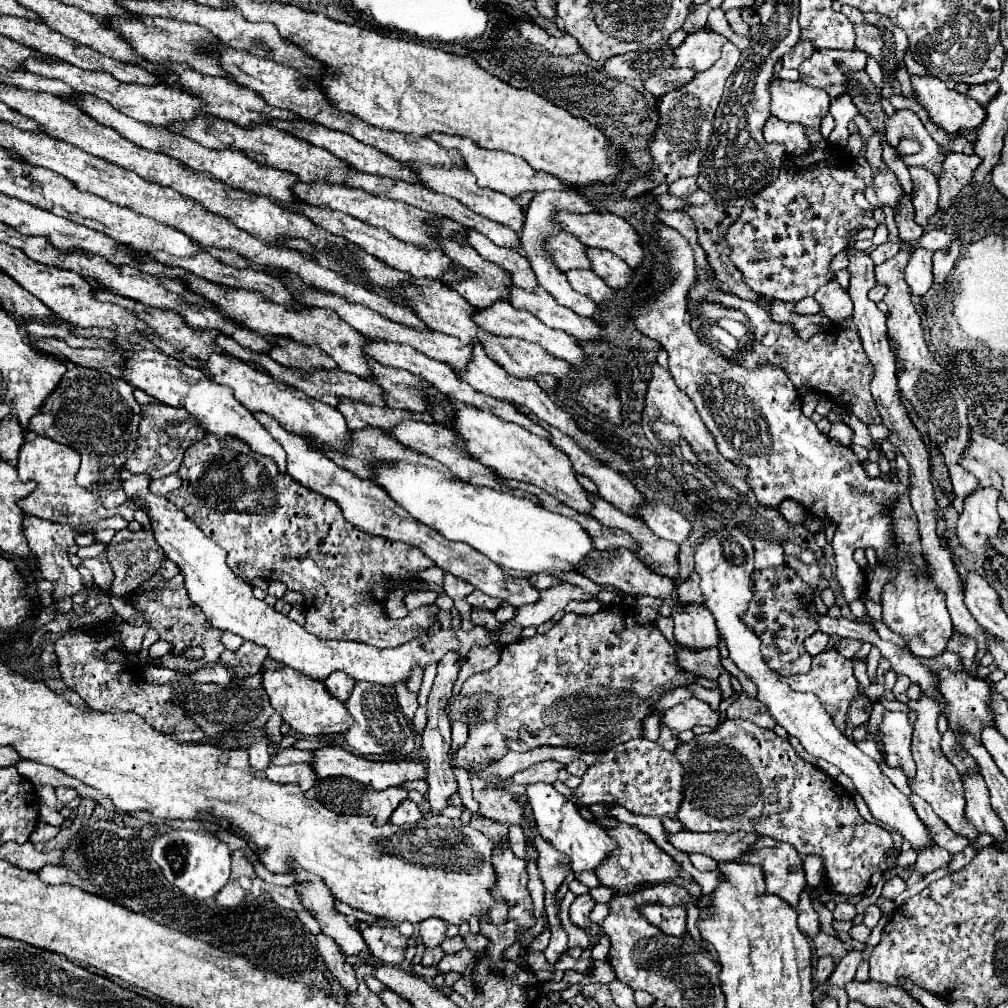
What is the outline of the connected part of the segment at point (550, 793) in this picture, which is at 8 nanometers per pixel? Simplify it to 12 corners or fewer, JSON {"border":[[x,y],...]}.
{"border":[[547,783],[529,785],[539,833],[595,871],[615,841]]}

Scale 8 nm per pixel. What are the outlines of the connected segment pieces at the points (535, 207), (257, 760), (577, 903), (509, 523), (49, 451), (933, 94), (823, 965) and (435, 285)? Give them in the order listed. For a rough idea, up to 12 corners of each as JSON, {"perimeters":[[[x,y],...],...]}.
{"perimeters":[[[551,191],[533,197],[521,233],[523,255],[539,285],[581,317],[595,303],[567,283],[547,243],[563,233]],[[267,739],[247,749],[251,765],[265,769],[269,763]],[[575,897],[569,911],[573,925],[585,929],[595,901]],[[413,463],[377,467],[415,519],[527,575],[611,567],[573,519]],[[43,435],[25,441],[17,471],[37,487],[19,507],[79,527],[119,513],[75,483],[77,451]],[[911,77],[947,133],[977,133],[987,113],[935,77]],[[831,957],[819,959],[817,963],[817,985],[819,987],[833,973]],[[413,279],[405,299],[433,331],[471,345],[477,309],[439,281]]]}

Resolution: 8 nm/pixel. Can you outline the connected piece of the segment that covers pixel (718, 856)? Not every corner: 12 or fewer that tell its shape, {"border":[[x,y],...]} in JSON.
{"border":[[695,833],[669,835],[675,849],[735,861],[759,835]]}

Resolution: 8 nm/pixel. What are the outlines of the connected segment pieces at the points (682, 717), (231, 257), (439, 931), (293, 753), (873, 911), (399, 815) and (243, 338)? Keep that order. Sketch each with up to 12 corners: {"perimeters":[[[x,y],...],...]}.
{"perimeters":[[[695,697],[667,709],[663,723],[675,731],[695,725],[717,729],[719,711]],[[205,247],[215,259],[233,265],[249,267],[243,257],[233,251],[219,251],[215,247]],[[441,919],[419,923],[419,935],[427,947],[445,939],[447,925]],[[295,748],[281,750],[272,759],[274,765],[285,766],[309,762],[313,751]],[[869,905],[863,913],[863,923],[869,929],[877,925],[881,917],[877,905]],[[411,799],[399,803],[391,815],[391,823],[415,823],[423,815]],[[237,329],[225,333],[255,353],[269,353],[269,343],[261,335]]]}

